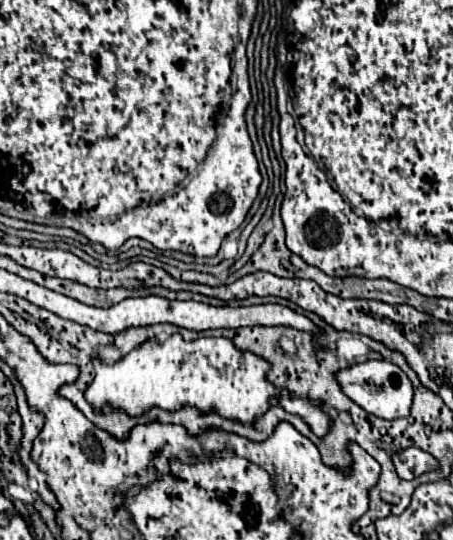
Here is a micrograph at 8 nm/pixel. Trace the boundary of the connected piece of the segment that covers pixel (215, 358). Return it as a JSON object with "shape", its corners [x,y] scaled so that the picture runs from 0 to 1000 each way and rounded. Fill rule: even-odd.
{"shape":[[[395,619],[373,622],[373,630],[329,630],[302,648],[285,652],[267,670],[232,678],[210,667],[210,704],[188,726],[192,744],[205,756],[241,744],[289,770],[307,770],[333,752],[364,759],[391,759],[404,748],[426,748],[444,763],[479,759],[497,774],[532,778],[541,785],[558,781],[567,767],[594,756],[594,737],[616,733],[618,752],[642,767],[678,778],[700,807],[713,807],[726,793],[726,774],[704,759],[704,744],[645,737],[634,722],[616,722],[587,704],[596,674],[554,652],[523,648],[510,630],[497,626],[439,626],[408,633]]]}

